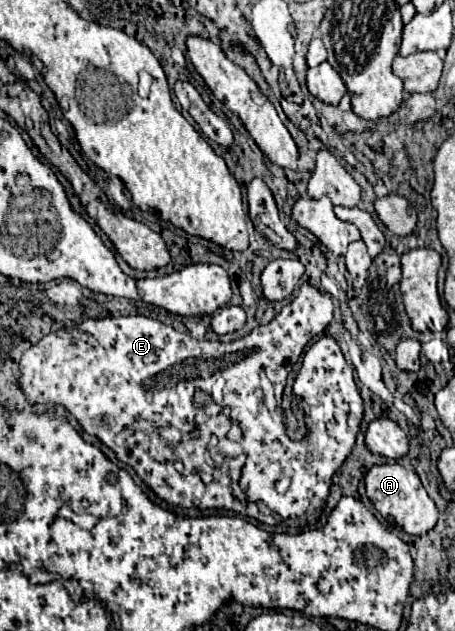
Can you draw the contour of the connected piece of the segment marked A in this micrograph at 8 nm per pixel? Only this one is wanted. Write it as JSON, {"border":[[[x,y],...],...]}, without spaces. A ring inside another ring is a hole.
{"border":[[[398,463],[374,465],[366,473],[366,495],[382,517],[394,515],[396,523],[410,535],[426,535],[438,521],[438,509],[434,501],[428,497],[426,489],[420,483],[420,477],[414,469],[404,469]]]}

